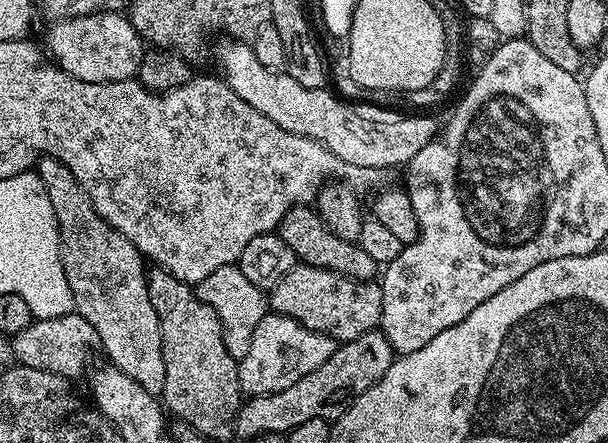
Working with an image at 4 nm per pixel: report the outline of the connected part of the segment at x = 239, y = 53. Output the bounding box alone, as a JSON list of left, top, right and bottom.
[217,38,435,168]

